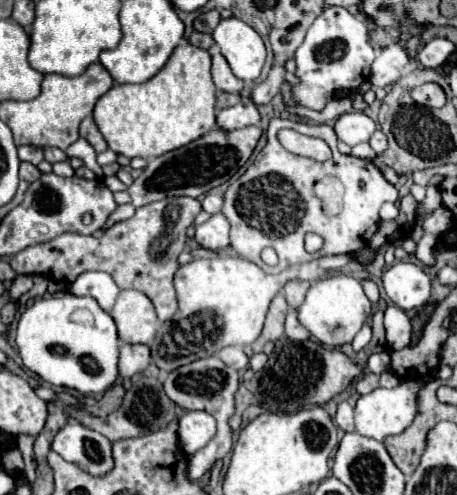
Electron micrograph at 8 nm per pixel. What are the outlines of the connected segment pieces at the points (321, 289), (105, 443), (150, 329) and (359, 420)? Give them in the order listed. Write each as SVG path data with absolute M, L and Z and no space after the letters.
M332 274L310 284L304 304L298 308L298 320L308 332L326 346L338 348L352 342L362 324L372 316L372 304L366 298L360 282L348 274Z
M74 420L54 436L52 450L92 476L102 476L114 466L112 442Z
M122 290L110 316L116 322L118 338L126 344L152 344L158 318L154 306L140 290Z
M402 382L396 388L376 388L370 394L358 398L354 414L356 414L356 432L368 438L374 438L384 444L386 436L404 432L414 416L416 416L416 394L420 390L420 382Z

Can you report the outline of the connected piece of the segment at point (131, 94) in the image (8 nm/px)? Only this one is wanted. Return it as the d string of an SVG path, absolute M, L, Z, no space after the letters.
M180 44L172 52L166 66L148 82L142 84L114 84L94 106L92 118L108 142L108 148L116 154L124 154L126 158L156 158L170 150L182 148L192 140L208 134L216 124L216 86L210 76L210 54L208 50L196 48L192 44Z

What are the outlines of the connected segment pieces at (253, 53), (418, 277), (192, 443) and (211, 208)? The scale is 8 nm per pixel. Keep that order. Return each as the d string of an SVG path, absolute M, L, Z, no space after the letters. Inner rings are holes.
M226 18L214 28L212 38L220 46L222 56L228 60L236 78L252 82L260 76L266 60L266 48L254 28L238 18Z
M396 262L382 274L386 296L402 310L412 310L428 302L430 276L420 264Z
M184 412L178 426L180 448L192 456L216 434L216 420L208 412Z
M206 194L202 198L202 210L206 210L208 214L216 214L216 212L220 212L222 202L224 202L224 198L220 194Z

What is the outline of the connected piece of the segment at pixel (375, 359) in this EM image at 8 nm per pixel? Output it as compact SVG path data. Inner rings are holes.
M387 351L372 354L367 361L370 372L381 374L390 367L390 353Z

